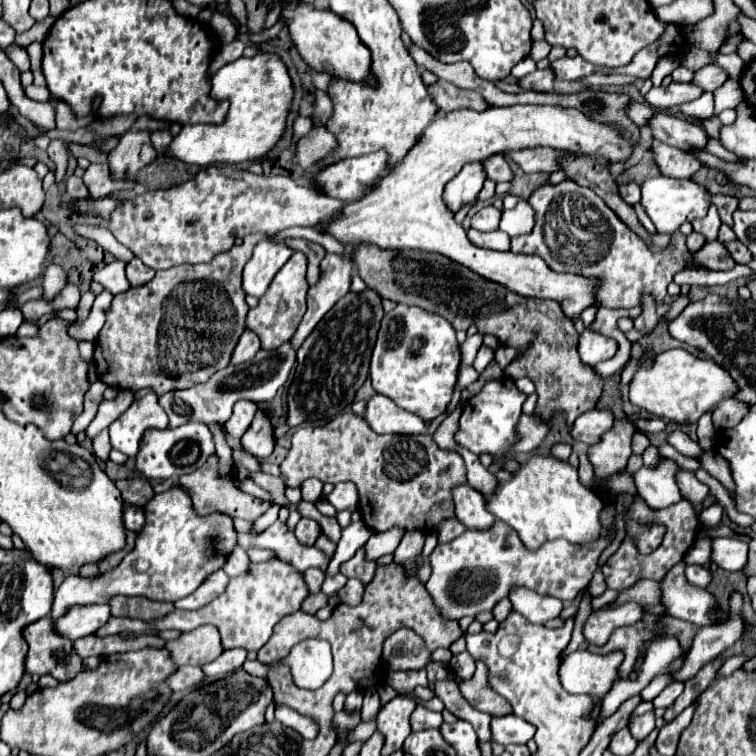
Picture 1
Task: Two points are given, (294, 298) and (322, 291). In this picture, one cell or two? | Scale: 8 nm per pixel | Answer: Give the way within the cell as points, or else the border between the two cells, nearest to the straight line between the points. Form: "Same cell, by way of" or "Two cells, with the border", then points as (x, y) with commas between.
Two cells, with the border (290, 343), (293, 334), (297, 331), (297, 326), (301, 323), (302, 317), (305, 315), (307, 309), (306, 295), (310, 285)

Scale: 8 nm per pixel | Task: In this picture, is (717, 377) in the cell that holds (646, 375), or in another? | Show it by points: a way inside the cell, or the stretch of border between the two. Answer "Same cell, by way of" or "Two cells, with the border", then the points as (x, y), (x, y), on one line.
Same cell, by way of (681, 370)

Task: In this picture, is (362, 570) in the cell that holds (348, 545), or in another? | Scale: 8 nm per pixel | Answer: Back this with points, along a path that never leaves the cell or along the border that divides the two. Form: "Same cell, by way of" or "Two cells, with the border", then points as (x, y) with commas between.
Two cells, with the border (340, 572), (340, 567), (345, 562), (352, 560), (353, 556), (356, 556), (356, 553), (360, 551), (360, 549), (362, 549)

